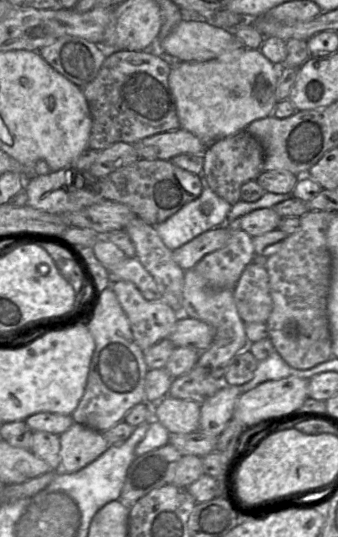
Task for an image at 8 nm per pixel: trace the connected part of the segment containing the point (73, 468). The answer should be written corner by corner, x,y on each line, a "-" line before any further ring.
73,423
60,436
61,470
75,473
95,461
109,447
103,432

